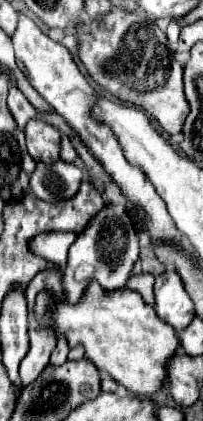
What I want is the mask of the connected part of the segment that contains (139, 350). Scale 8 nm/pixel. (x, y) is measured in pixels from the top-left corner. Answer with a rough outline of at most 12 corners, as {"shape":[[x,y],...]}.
{"shape":[[132,290],[38,294],[70,348],[134,396],[166,384],[174,328]]}

